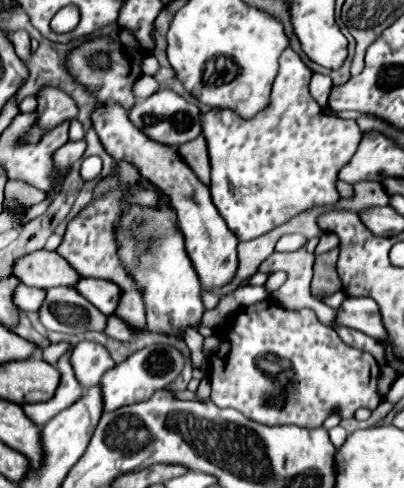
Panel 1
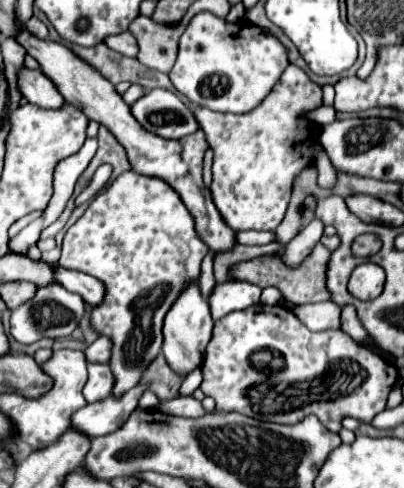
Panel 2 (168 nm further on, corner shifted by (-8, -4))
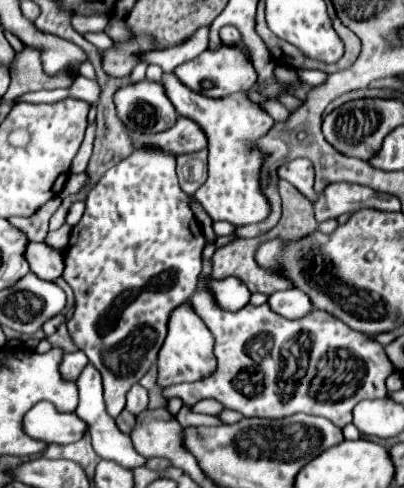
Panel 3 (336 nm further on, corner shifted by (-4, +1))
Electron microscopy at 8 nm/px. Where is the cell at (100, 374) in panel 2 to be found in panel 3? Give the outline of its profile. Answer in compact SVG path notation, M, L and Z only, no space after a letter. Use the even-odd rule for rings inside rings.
M88 364L82 374L78 376L76 380L78 384L78 390L80 390L80 404L76 408L76 414L88 424L88 432L92 436L92 446L96 450L96 454L104 460L116 460L116 464L128 468L128 470L136 470L140 466L146 466L146 458L140 456L136 450L134 450L134 444L132 444L132 438L124 432L118 430L118 426L114 424L114 418L106 414L106 406L104 406L104 396L102 396L102 376L100 372Z

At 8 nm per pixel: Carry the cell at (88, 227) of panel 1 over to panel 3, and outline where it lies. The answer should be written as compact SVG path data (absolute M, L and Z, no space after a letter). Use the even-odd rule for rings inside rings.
M136 148L132 156L110 168L90 190L84 216L72 228L64 256L64 280L76 296L76 310L66 326L74 344L102 374L106 412L110 416L116 418L124 410L128 390L154 364L166 338L166 322L172 308L188 302L196 292L204 246L204 232L190 210L190 196L178 184L176 156L170 152Z

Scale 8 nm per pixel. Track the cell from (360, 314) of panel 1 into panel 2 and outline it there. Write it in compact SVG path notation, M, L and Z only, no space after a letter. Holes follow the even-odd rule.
M332 301L322 303L306 303L306 305L290 305L290 311L310 329L340 329L340 307L332 305Z

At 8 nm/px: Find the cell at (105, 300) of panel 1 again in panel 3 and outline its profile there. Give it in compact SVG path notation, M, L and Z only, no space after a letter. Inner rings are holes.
M28 244L28 264L30 264L30 270L42 278L42 280L48 280L48 282L54 282L62 276L64 272L64 258L62 258L62 250L58 248L52 248L48 244Z

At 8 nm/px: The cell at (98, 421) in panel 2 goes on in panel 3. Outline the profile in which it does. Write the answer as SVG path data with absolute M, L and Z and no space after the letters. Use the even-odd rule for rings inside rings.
M40 402L26 412L24 432L48 444L68 444L80 440L88 432L88 424L74 412L58 412L52 404Z

